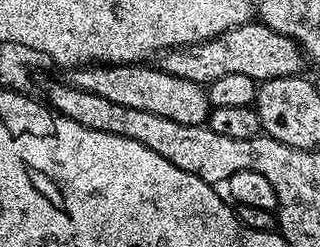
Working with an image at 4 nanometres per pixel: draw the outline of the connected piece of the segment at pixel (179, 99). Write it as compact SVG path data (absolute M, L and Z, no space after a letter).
M94 63L70 68L68 73L68 84L79 87L79 91L91 91L91 95L111 99L111 103L120 103L122 107L135 107L135 111L151 111L151 115L163 115L163 119L175 119L175 123L188 125L203 125L209 120L211 106L206 86L191 83L191 79L167 75L167 71L152 64Z

